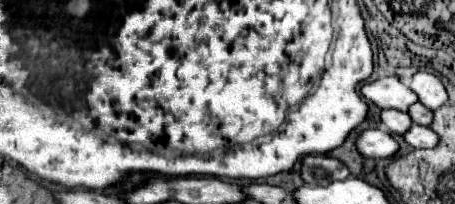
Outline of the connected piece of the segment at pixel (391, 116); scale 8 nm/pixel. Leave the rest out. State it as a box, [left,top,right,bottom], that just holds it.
[381,110,411,134]

